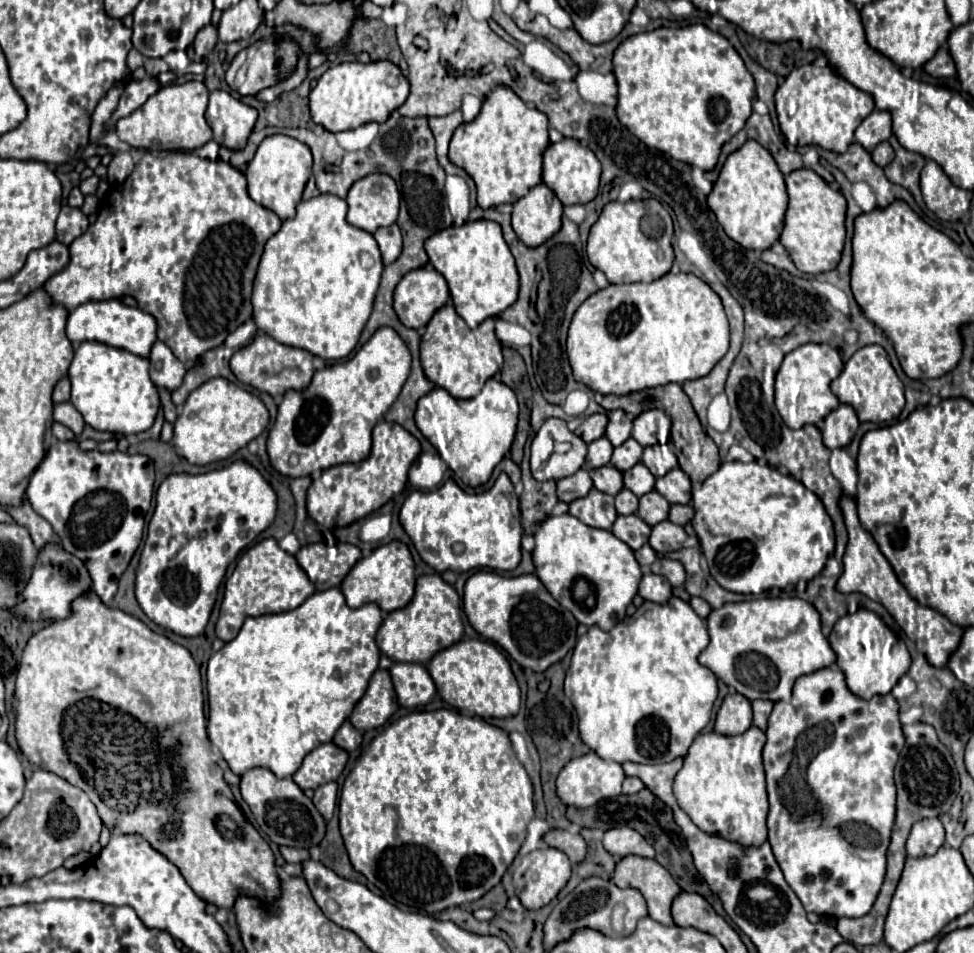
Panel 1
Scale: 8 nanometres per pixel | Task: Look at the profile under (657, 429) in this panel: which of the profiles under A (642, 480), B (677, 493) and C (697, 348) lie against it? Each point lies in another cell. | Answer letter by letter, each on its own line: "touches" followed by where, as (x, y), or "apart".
A: apart
B: apart
C: apart

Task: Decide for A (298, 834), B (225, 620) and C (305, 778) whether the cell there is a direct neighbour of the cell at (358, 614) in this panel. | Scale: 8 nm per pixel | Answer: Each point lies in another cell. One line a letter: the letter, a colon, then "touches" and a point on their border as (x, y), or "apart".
A: touches (266, 769)
B: touches (269, 613)
C: touches (309, 753)

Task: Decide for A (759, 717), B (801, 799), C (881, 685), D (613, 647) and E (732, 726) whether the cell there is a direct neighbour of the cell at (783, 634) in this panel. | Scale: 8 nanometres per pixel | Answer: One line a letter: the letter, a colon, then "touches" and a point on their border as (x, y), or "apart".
A: touches (764, 699)
B: touches (798, 678)
C: touches (832, 649)
D: touches (704, 649)
E: touches (741, 694)

